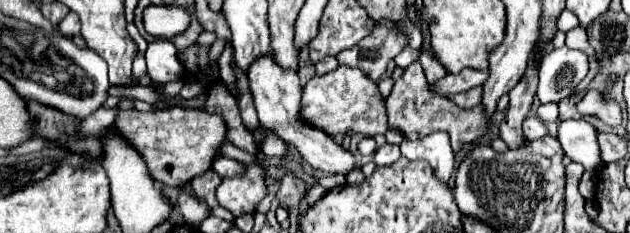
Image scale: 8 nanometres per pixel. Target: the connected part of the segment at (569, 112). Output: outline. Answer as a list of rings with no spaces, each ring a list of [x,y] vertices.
[[[579,92],[579,94],[567,98],[567,100],[563,100],[563,102],[559,104],[559,120],[567,120],[567,118],[583,118],[583,114],[579,114],[579,112],[577,112],[577,106],[575,106],[575,104],[583,98],[583,94],[585,94],[585,92]]]

